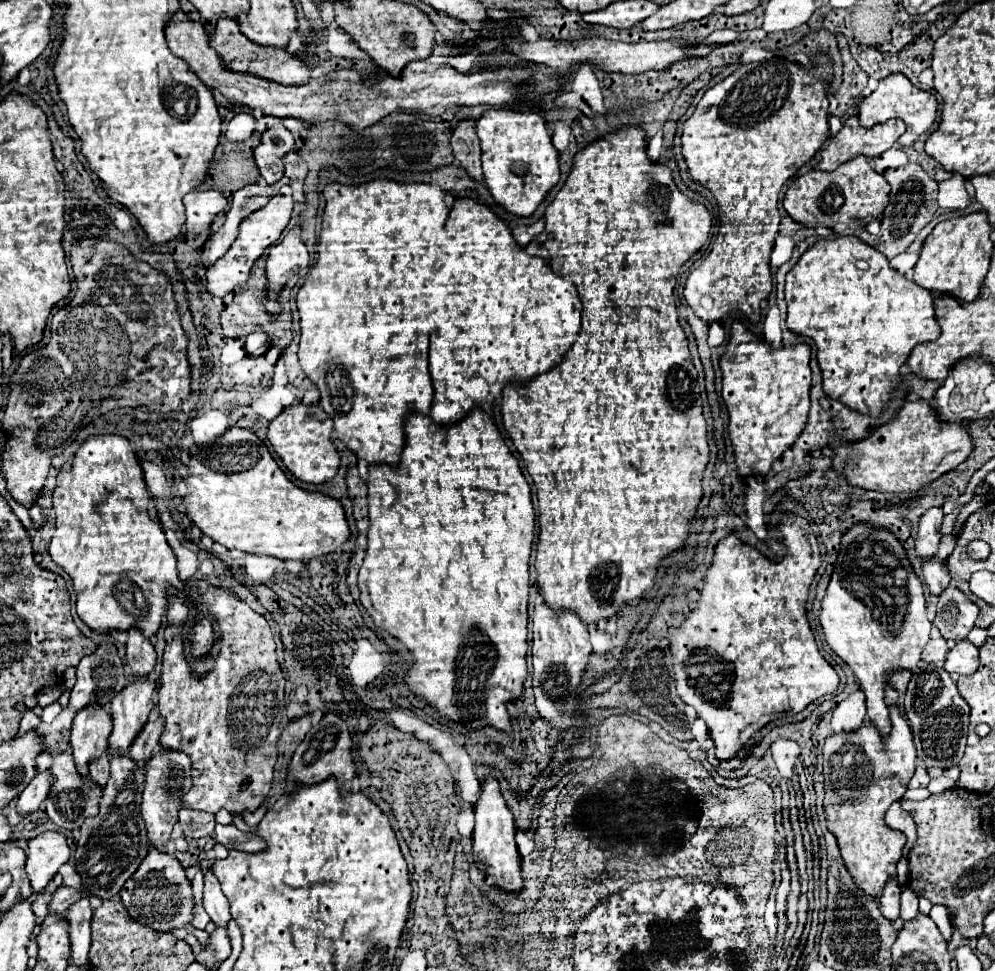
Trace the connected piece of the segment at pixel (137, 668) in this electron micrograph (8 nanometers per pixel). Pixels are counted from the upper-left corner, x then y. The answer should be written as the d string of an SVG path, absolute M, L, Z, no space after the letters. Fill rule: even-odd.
M127 632L127 664L131 666L133 676L145 678L155 668L155 648L149 638L139 636L139 632Z

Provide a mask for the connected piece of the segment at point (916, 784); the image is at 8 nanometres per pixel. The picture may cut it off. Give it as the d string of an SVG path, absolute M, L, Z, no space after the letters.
M919 764L917 766L917 772L915 772L915 776L911 778L911 782L909 782L909 788L921 788L921 786L927 786L929 784L929 774L927 774L927 770Z

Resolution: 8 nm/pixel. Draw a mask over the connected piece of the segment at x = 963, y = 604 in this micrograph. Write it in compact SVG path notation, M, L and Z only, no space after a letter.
M949 586L939 596L935 626L945 640L961 642L975 628L977 614L979 608L971 600L967 600L967 596L957 586Z

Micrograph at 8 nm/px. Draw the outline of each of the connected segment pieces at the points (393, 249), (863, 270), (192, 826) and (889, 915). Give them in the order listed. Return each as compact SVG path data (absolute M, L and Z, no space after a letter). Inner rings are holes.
M375 180L375 182L353 186L353 188L337 188L337 184L331 184L325 188L323 194L325 194L327 204L325 204L323 224L321 224L319 244L317 244L317 262L297 292L297 308L299 308L299 316L301 316L299 362L301 362L301 368L307 374L307 378L321 392L321 408L333 418L335 436L357 458L365 460L367 464L399 464L399 458L401 458L401 452L405 446L403 424L405 424L407 414L413 414L413 412L429 414L429 418L439 426L457 424L475 406L485 408L489 404L489 408L491 408L495 398L501 396L501 392L507 384L527 384L531 378L555 368L563 360L567 350L573 346L573 342L581 330L581 300L577 296L575 286L571 282L567 282L565 276L557 276L547 266L545 260L527 256L527 252L517 246L507 224L503 220L499 220L487 206L483 206L475 200L469 200L469 198L457 198L449 212L443 202L445 194L439 186L399 184L393 180ZM351 372L355 376L355 390L351 390L351 380L349 380Z
M839 236L837 240L815 242L787 274L785 300L789 308L787 328L817 344L823 392L845 404L849 410L875 418L881 416L893 398L893 390L901 382L899 370L907 362L911 350L921 342L937 340L941 334L933 312L933 294L889 268L889 260L857 236Z
M189 808L179 810L179 824L185 838L205 838L215 830L215 816L207 812L191 812Z
M889 880L885 884L885 890L883 890L881 898L879 898L879 910L891 922L899 920L899 896L901 896L899 884L895 880Z

